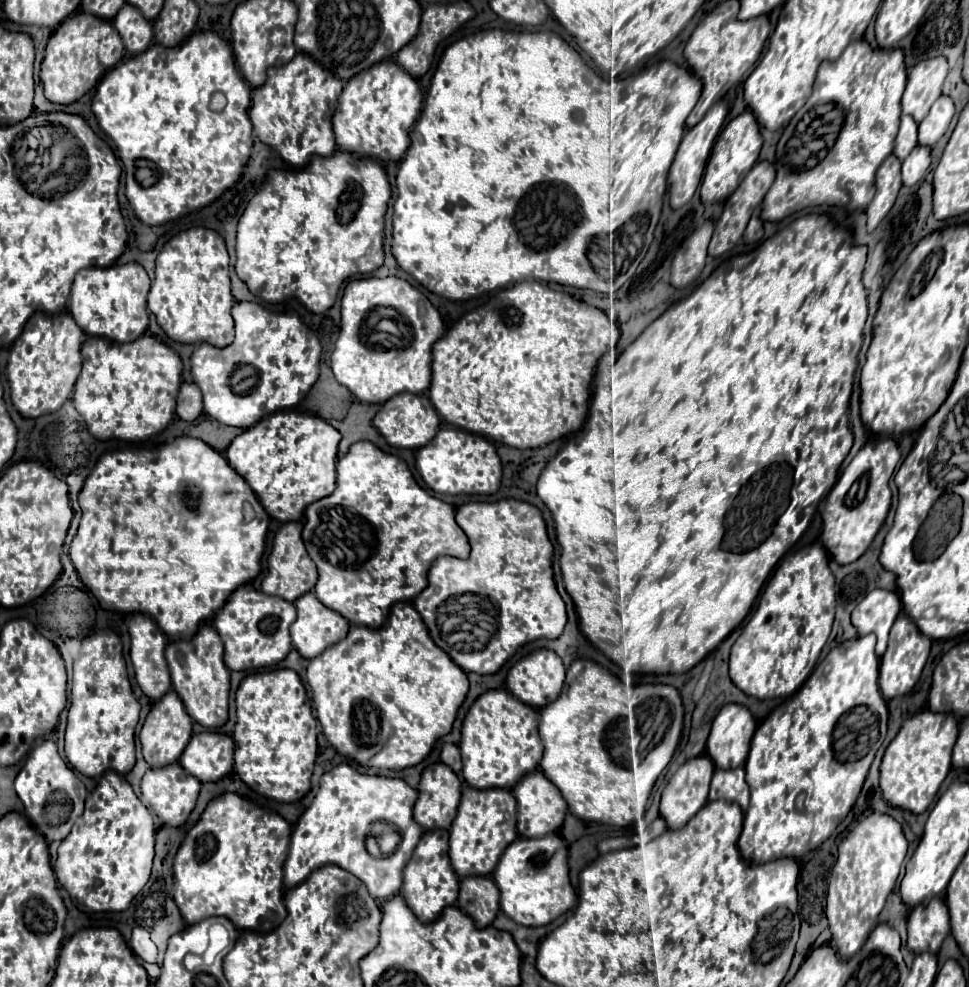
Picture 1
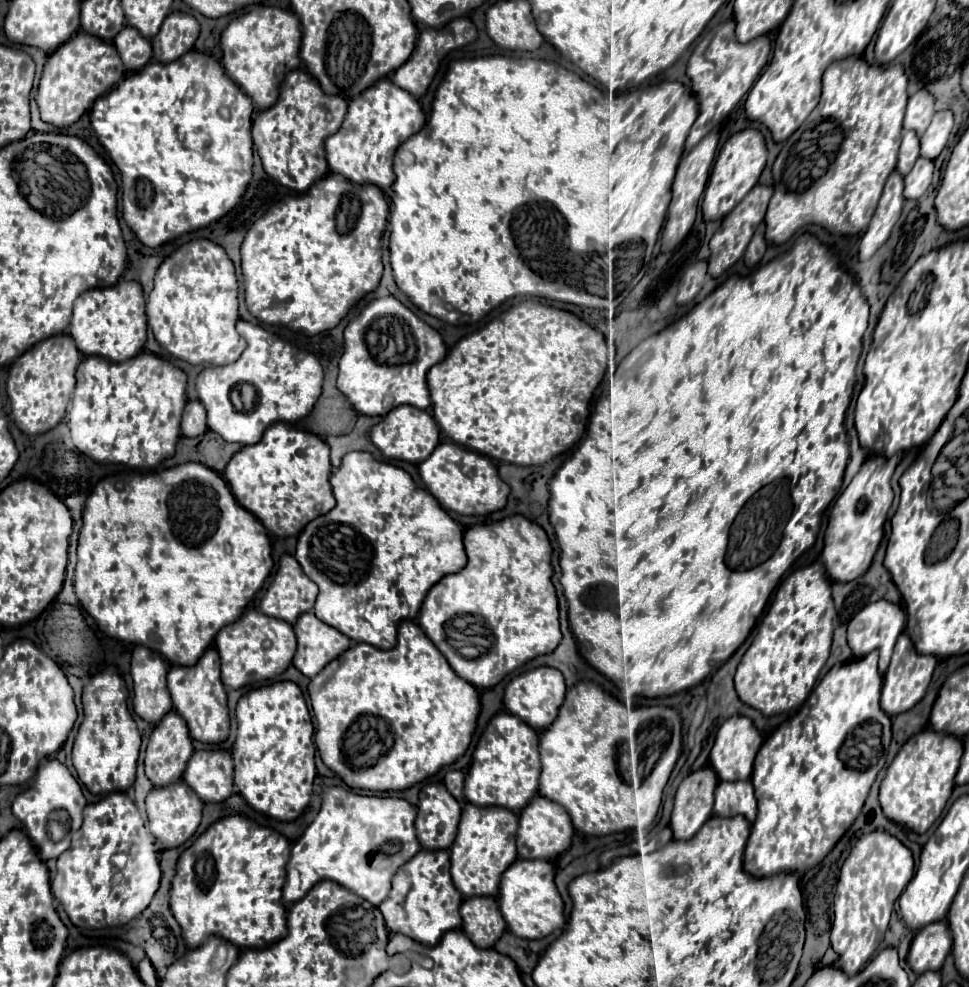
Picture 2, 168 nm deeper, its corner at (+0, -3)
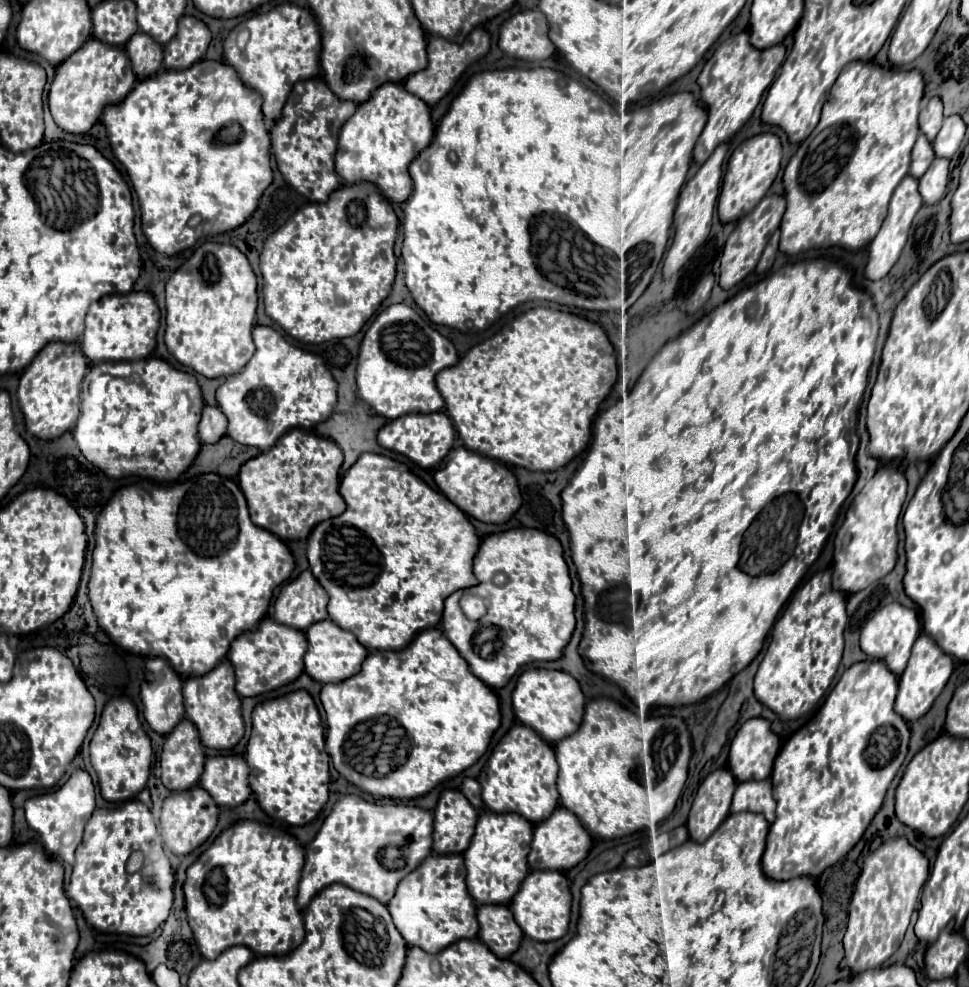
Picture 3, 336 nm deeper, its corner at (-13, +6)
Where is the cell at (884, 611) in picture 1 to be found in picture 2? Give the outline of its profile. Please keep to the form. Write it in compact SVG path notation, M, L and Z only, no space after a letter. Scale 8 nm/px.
M879 600L879 602L869 604L867 608L863 608L861 612L857 612L853 616L853 620L849 622L849 628L847 628L847 642L849 642L855 658L863 658L863 656L867 656L867 652L879 650L879 674L885 674L891 654L893 654L893 646L903 630L905 630L903 608L897 604L891 604L887 600Z

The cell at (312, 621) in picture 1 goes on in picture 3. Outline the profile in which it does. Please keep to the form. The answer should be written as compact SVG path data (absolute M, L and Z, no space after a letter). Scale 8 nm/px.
M330 619L312 623L312 627L306 629L306 639L308 639L308 651L304 655L306 673L318 683L338 683L352 677L360 669L364 657L368 655L368 649L350 631L340 629Z

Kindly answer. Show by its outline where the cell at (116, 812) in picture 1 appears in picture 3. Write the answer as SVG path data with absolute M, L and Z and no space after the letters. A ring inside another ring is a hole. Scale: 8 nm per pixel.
M128 799L128 801L122 801L122 803L108 807L108 809L106 807L94 809L92 819L86 825L84 839L82 839L80 847L76 849L76 863L74 863L74 869L70 875L70 885L66 889L68 897L84 913L86 921L96 931L104 931L104 933L150 935L164 923L164 919L168 919L168 911L170 911L172 899L174 899L172 887L174 887L172 865L160 847L160 837L158 837L150 809L138 799ZM136 849L140 849L144 853L146 861L144 861L144 867L140 871L130 875L126 871L126 861L128 861L130 853Z

